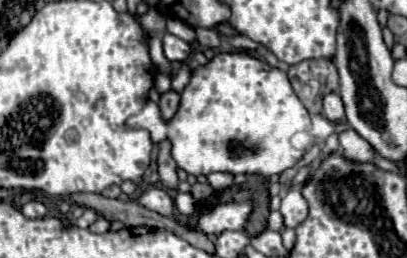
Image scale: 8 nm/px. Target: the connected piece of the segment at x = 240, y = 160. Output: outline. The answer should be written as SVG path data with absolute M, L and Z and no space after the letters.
M217 53L207 65L197 67L191 75L189 85L181 93L181 105L171 123L165 123L161 119L155 101L147 101L147 105L137 115L127 119L127 127L147 129L155 143L161 143L165 137L171 139L173 159L191 175L227 171L231 175L261 173L265 177L271 177L289 167L295 167L303 153L315 143L315 137L311 135L311 115L291 89L287 75L245 53Z

